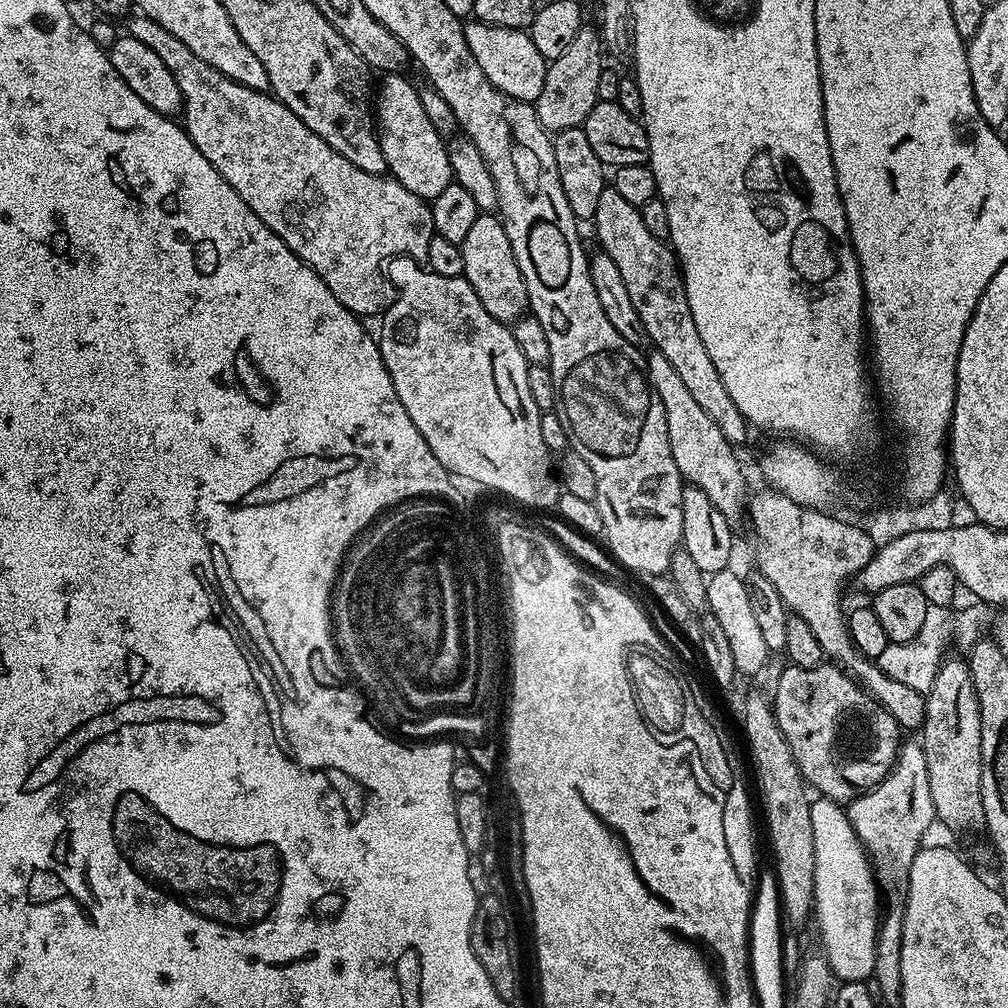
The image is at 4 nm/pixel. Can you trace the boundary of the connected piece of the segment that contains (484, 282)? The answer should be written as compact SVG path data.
M481 214L477 216L474 226L460 243L462 262L464 263L465 280L474 286L474 294L486 306L486 310L495 320L501 320L506 325L513 325L521 320L529 311L528 291L522 278L522 270L518 270L518 262L514 258L514 250L510 246L510 238L504 229L504 222L496 214Z

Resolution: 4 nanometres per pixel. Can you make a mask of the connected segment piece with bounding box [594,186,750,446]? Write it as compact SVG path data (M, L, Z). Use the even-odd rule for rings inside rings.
M606 186L598 198L595 224L596 236L600 239L599 247L610 254L618 265L622 282L626 282L626 294L630 294L634 310L638 310L638 318L642 318L642 326L646 326L646 334L655 351L666 354L670 366L678 370L678 375L698 401L698 406L702 406L702 410L714 418L718 430L726 434L728 441L734 446L746 443L750 425L742 410L734 406L734 398L730 398L726 386L722 386L722 374L718 374L714 362L710 362L710 354L706 354L706 346L702 346L698 326L694 326L694 318L690 314L684 278L671 247L646 230L640 209L626 202L626 198L622 198L622 194L611 186Z

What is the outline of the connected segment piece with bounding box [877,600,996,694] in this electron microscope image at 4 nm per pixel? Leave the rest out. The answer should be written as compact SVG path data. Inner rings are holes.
M971 601L960 610L953 611L951 607L934 606L928 604L926 610L926 620L922 622L922 627L918 634L909 642L890 642L882 654L879 655L877 664L888 677L903 682L911 689L927 693L933 680L937 676L937 670L943 663L944 650L950 640L961 649L962 652L972 648L988 631L995 625L996 612L993 605L984 601Z

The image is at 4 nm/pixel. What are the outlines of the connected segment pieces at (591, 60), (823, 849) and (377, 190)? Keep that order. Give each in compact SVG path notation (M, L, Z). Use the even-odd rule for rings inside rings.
M581 26L578 34L574 34L570 47L545 67L542 94L538 94L534 107L538 122L542 122L545 132L549 134L581 127L598 102L598 74L606 67L606 56L602 51L599 31L588 27Z
M816 798L811 801L810 827L814 833L814 924L820 927L820 940L824 943L822 954L828 959L828 965L832 971L833 977L837 981L847 982L850 980L867 981L874 970L874 958L876 957L876 930L880 926L880 917L882 915L882 900L878 895L878 885L874 875L873 865L870 863L870 857L864 851L864 844L854 834L854 830L848 821L847 811L837 801L827 798Z
M132 14L127 17L127 35L138 38L162 58L162 63L170 74L174 74L174 82L178 82L178 90L182 90L184 111L182 127L188 136L202 150L202 158L234 186L238 198L262 218L262 222L290 246L290 250L326 282L330 294L346 306L356 316L383 317L388 307L396 301L398 295L395 286L388 281L385 264L393 256L408 256L420 262L428 255L428 247L434 235L432 227L432 209L429 201L418 198L418 194L410 194L406 186L399 184L391 175L366 174L358 170L352 162L346 162L338 150L326 146L298 114L294 114L267 91L255 92L252 88L242 86L231 80L226 74L214 70L190 46L174 38L170 30L162 30L158 22L149 16Z

